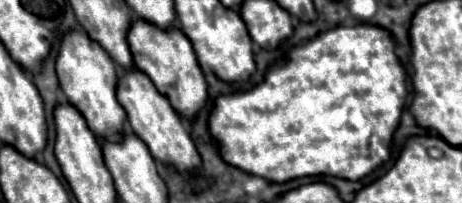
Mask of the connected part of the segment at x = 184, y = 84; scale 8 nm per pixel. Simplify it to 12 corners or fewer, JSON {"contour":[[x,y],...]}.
{"contour":[[131,22],[135,66],[187,120],[207,82],[179,28]]}

